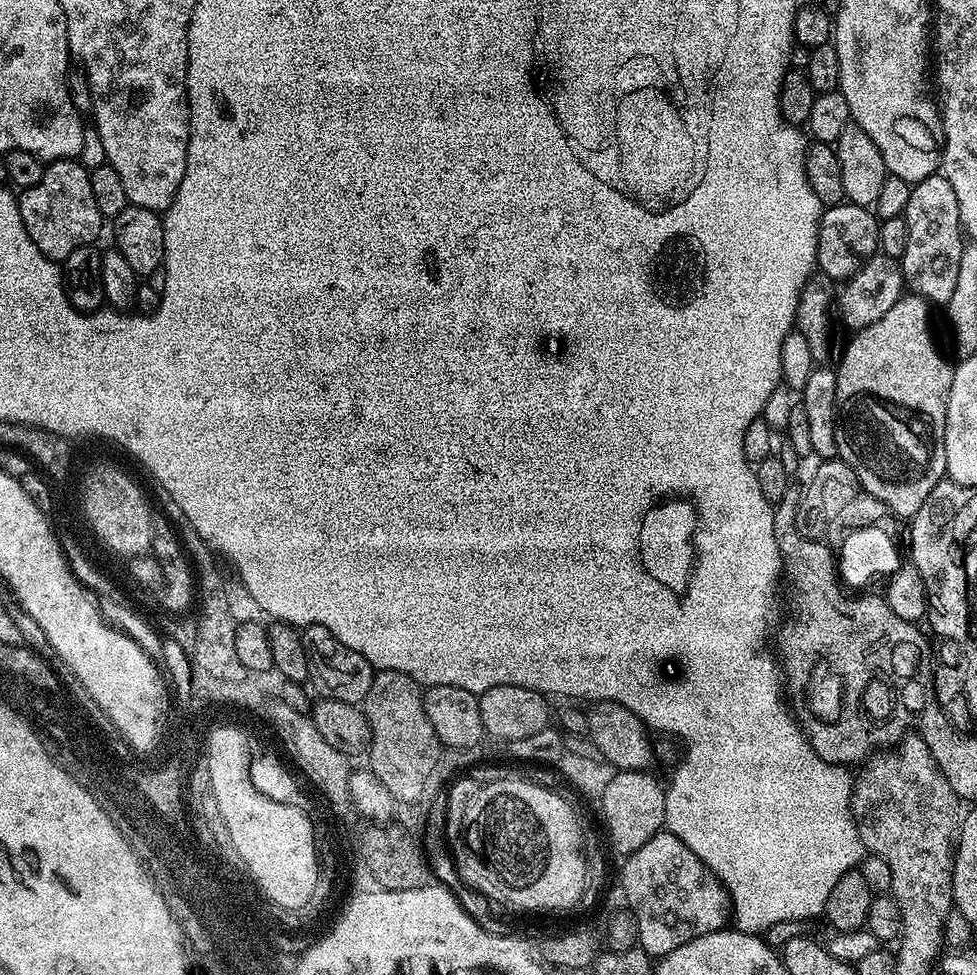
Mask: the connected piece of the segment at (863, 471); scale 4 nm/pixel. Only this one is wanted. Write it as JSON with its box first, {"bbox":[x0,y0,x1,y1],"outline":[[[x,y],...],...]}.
{"bbox":[835,294,953,518],"outline":[[[905,294],[900,297],[878,322],[870,322],[870,326],[859,329],[856,336],[844,348],[844,357],[841,358],[840,364],[835,365],[836,369],[836,456],[844,461],[846,466],[850,466],[856,475],[856,483],[863,491],[870,493],[878,502],[882,502],[888,507],[889,513],[894,517],[905,516],[911,518],[922,510],[922,502],[934,490],[938,481],[945,479],[948,467],[946,466],[946,410],[948,409],[948,399],[950,398],[950,386],[952,385],[953,365],[948,364],[948,360],[942,353],[936,349],[936,344],[932,341],[932,320],[928,317],[930,305],[928,301],[923,300],[921,296],[915,294]]]}

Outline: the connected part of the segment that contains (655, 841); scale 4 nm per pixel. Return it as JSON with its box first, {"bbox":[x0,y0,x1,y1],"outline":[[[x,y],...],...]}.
{"bbox":[620,831,732,957],"outline":[[[660,831],[650,838],[650,842],[646,842],[646,846],[638,846],[638,850],[634,850],[634,854],[630,854],[623,863],[620,880],[624,883],[627,907],[637,920],[639,947],[649,956],[668,957],[672,951],[685,946],[692,939],[723,929],[729,923],[732,900],[720,879],[701,862],[694,850],[690,850],[690,846],[683,844],[672,832]]]}

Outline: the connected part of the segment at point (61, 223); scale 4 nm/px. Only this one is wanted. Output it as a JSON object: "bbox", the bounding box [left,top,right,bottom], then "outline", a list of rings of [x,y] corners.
{"bbox":[18,158,102,262],"outline":[[[76,158],[51,161],[42,174],[42,182],[23,189],[18,196],[26,234],[30,234],[34,246],[38,246],[38,250],[42,250],[42,254],[48,260],[63,262],[67,256],[74,254],[74,250],[78,250],[83,244],[92,244],[95,236],[100,232],[102,217],[98,205],[94,203],[94,194],[90,190],[90,172],[87,167],[84,169],[79,164],[80,162]]]}

